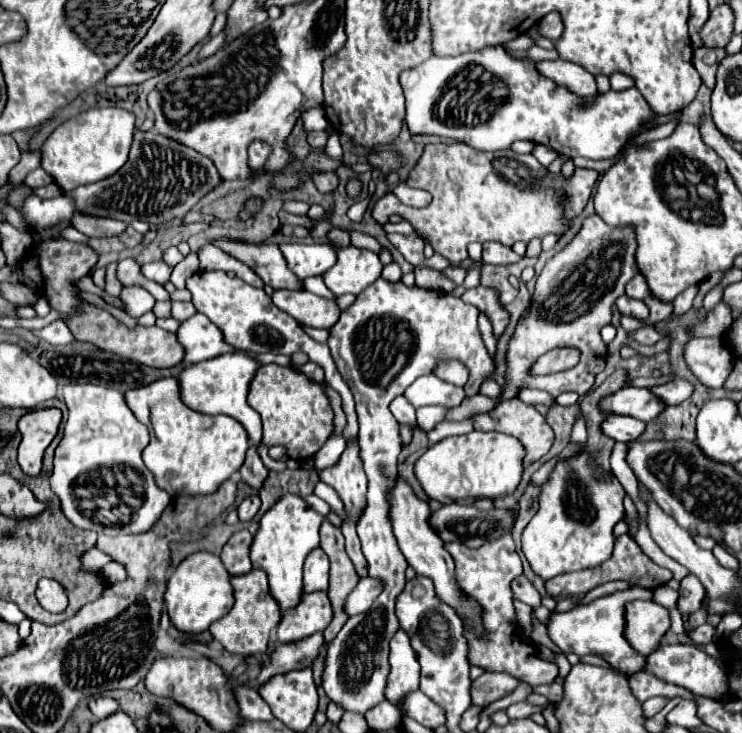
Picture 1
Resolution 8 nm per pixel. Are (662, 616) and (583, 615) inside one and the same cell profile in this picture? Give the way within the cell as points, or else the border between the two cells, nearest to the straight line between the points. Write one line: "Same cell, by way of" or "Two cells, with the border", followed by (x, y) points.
Two cells, with the border (646, 657), (635, 652), (627, 643), (627, 640), (625, 640), (625, 604), (638, 599), (653, 601)

